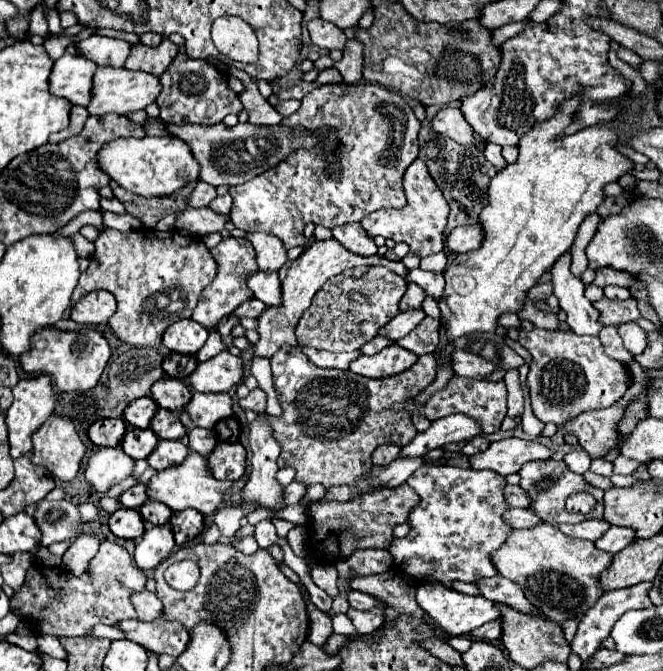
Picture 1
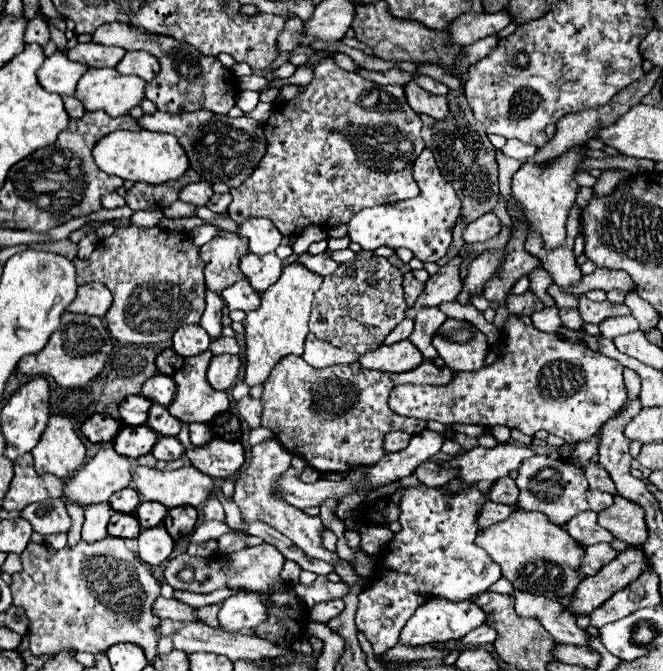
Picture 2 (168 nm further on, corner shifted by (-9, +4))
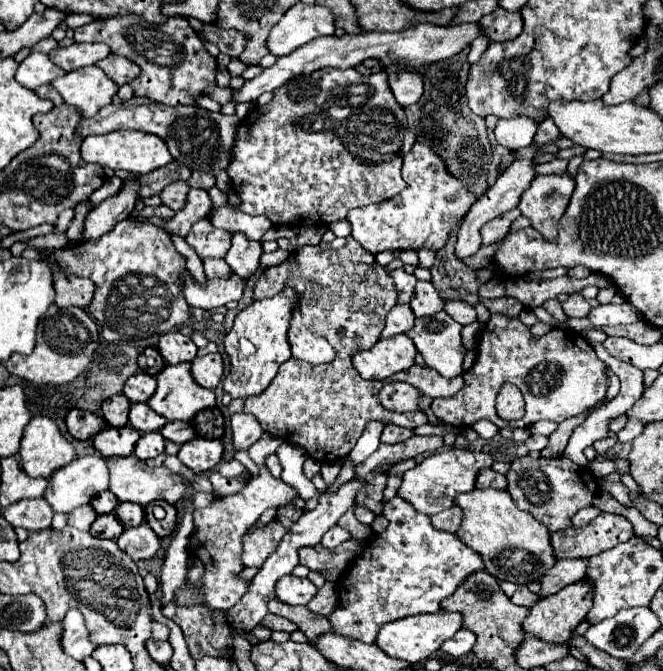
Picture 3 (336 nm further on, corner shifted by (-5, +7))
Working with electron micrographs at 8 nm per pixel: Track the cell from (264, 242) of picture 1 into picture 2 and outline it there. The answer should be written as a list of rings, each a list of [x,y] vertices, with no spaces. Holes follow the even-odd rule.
[[[257,217],[257,219],[241,223],[239,235],[249,239],[251,253],[255,253],[255,255],[273,253],[281,245],[281,239],[283,239],[283,235],[277,231],[277,227],[273,227],[273,223],[265,217]]]

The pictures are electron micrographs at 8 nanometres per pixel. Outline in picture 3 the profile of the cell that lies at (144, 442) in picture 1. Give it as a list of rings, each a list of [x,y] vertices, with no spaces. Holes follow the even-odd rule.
[[[105,428],[97,436],[93,436],[93,448],[103,456],[129,456],[135,448],[135,442],[141,434],[137,430],[123,428]]]

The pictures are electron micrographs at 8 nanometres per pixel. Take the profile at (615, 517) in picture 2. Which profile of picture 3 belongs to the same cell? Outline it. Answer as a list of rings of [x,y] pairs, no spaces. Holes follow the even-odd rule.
[[[599,514],[591,524],[581,528],[565,528],[551,534],[553,554],[557,560],[563,558],[591,558],[605,552],[633,536],[629,520],[617,514]]]

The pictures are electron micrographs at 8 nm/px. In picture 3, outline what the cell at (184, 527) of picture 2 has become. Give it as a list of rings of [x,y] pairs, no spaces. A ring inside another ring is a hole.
[[[153,502],[153,504],[145,506],[145,522],[151,526],[151,530],[153,530],[159,538],[165,538],[165,536],[169,536],[169,534],[175,530],[175,526],[177,526],[177,512],[175,512],[175,508],[173,508],[171,504],[167,504],[167,502]],[[155,504],[159,504],[159,506],[165,508],[167,516],[165,516],[163,520],[155,520],[155,518],[153,518],[153,512],[151,512],[151,510],[153,510]]]

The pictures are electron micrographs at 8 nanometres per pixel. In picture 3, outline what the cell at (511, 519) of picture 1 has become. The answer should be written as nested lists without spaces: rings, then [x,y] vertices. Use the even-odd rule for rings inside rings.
[[[453,506],[445,512],[431,516],[431,524],[433,524],[433,528],[443,530],[443,532],[457,532],[457,528],[461,524],[461,508]]]

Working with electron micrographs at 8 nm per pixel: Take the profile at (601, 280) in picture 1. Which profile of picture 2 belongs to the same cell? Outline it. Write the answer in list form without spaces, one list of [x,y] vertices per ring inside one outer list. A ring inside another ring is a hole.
[[[595,269],[595,273],[583,275],[581,283],[575,285],[571,291],[575,295],[583,295],[589,289],[603,289],[603,291],[621,289],[621,291],[629,293],[629,291],[633,291],[633,279],[629,279],[629,273],[625,273],[625,271],[617,271],[617,269]]]

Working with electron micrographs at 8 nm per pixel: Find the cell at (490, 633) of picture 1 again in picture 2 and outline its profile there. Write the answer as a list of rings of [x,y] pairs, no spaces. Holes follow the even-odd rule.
[[[485,623],[485,625],[473,629],[471,633],[467,633],[461,639],[461,643],[463,643],[463,647],[479,647],[479,645],[493,643],[495,639],[497,639],[497,631],[493,631],[493,627],[487,627],[487,623]]]

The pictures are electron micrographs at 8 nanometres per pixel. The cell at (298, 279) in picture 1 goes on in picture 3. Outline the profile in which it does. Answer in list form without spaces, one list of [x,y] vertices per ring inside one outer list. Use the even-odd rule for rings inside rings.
[[[283,290],[273,298],[265,298],[261,302],[253,302],[245,310],[241,310],[235,318],[233,330],[225,336],[225,352],[231,360],[231,374],[223,380],[223,392],[231,398],[249,398],[261,394],[269,382],[275,378],[279,366],[291,358],[291,346],[287,342],[289,320],[293,308],[297,306],[295,290]]]

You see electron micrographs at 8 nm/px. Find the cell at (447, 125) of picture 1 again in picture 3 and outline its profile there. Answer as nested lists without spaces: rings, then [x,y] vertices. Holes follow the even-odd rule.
[[[399,70],[393,74],[387,74],[387,80],[389,80],[389,88],[391,88],[395,100],[403,108],[415,104],[423,94],[423,78],[417,72]]]

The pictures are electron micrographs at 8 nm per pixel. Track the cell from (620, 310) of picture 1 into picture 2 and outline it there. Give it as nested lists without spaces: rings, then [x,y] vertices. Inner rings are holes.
[[[585,295],[579,297],[579,313],[583,317],[585,323],[601,323],[609,317],[623,317],[623,315],[629,315],[631,309],[625,305],[625,303],[611,303],[611,301],[601,301],[601,303],[595,303],[595,301],[589,301]]]

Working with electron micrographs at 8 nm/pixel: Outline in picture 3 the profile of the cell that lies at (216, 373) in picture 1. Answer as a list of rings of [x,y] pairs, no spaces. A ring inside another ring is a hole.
[[[217,352],[217,354],[207,354],[203,358],[195,358],[191,362],[191,374],[193,374],[193,380],[197,380],[199,386],[213,390],[223,376],[221,354]]]

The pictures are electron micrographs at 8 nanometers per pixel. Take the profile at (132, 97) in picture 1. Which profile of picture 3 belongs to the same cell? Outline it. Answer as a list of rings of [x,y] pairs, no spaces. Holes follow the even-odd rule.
[[[97,66],[73,70],[51,84],[63,98],[65,104],[83,112],[83,118],[95,116],[99,108],[111,104],[113,94],[117,94],[117,84],[101,72]]]

